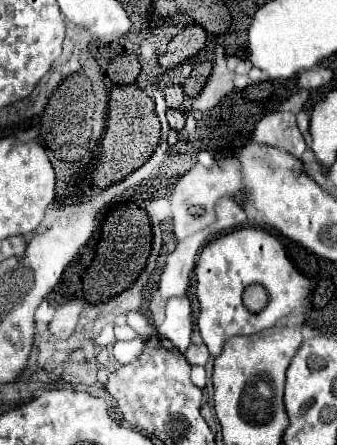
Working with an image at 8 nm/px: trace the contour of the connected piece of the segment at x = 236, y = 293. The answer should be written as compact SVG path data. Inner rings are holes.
M239 228L209 240L199 254L195 276L201 306L197 328L211 356L219 356L231 336L251 336L273 328L283 316L311 298L311 282L291 264L283 244L273 234L255 228ZM251 284L261 284L269 294L267 306L257 314L249 312L241 300L243 290Z

